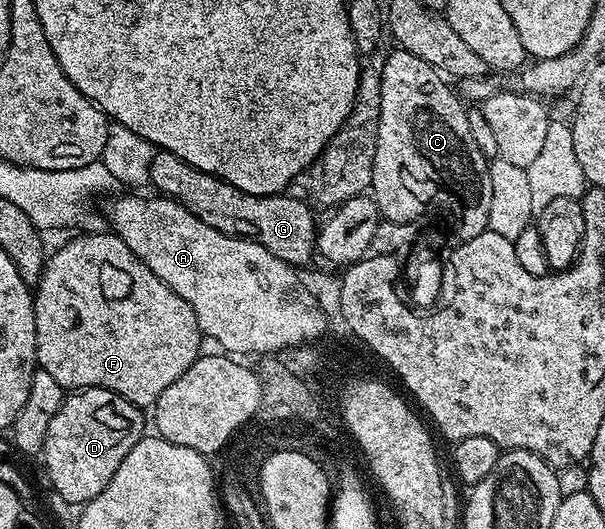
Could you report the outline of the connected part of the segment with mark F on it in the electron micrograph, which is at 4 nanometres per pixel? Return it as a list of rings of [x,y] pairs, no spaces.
[[[85,232],[82,235],[82,238],[71,239],[66,246],[59,247],[54,254],[52,251],[46,257],[45,266],[41,269],[41,278],[32,291],[37,365],[40,369],[47,371],[59,385],[65,387],[66,391],[85,390],[88,386],[107,388],[111,392],[123,396],[123,400],[127,400],[131,404],[142,408],[152,407],[153,403],[159,400],[163,388],[167,388],[167,384],[175,384],[175,380],[179,380],[179,376],[183,376],[183,372],[187,372],[187,368],[191,368],[191,364],[195,364],[195,360],[202,353],[203,335],[195,320],[195,312],[191,312],[191,304],[187,304],[187,300],[183,300],[183,296],[179,296],[170,286],[163,284],[163,280],[159,280],[159,276],[155,276],[155,272],[151,272],[151,268],[147,268],[147,264],[143,264],[143,260],[139,260],[139,256],[135,256],[135,252],[131,252],[131,248],[127,248],[127,244],[123,244],[123,240],[116,234]]]

